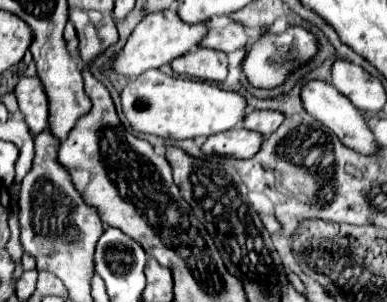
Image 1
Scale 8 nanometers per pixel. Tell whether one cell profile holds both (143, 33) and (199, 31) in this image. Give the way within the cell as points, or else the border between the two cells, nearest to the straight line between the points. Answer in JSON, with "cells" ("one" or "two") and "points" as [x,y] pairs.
{"cells":"one","points":[[171,32]]}

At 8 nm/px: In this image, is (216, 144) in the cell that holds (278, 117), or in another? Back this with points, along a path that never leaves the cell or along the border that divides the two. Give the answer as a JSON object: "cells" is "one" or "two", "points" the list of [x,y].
{"cells":"two","points":[[241,125],[241,127],[247,128],[248,130],[259,132],[260,134],[262,134],[263,137]]}

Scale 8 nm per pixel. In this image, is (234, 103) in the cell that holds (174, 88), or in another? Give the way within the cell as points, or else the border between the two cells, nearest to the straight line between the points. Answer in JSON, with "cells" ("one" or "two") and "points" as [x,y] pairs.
{"cells":"one","points":[[204,98]]}

